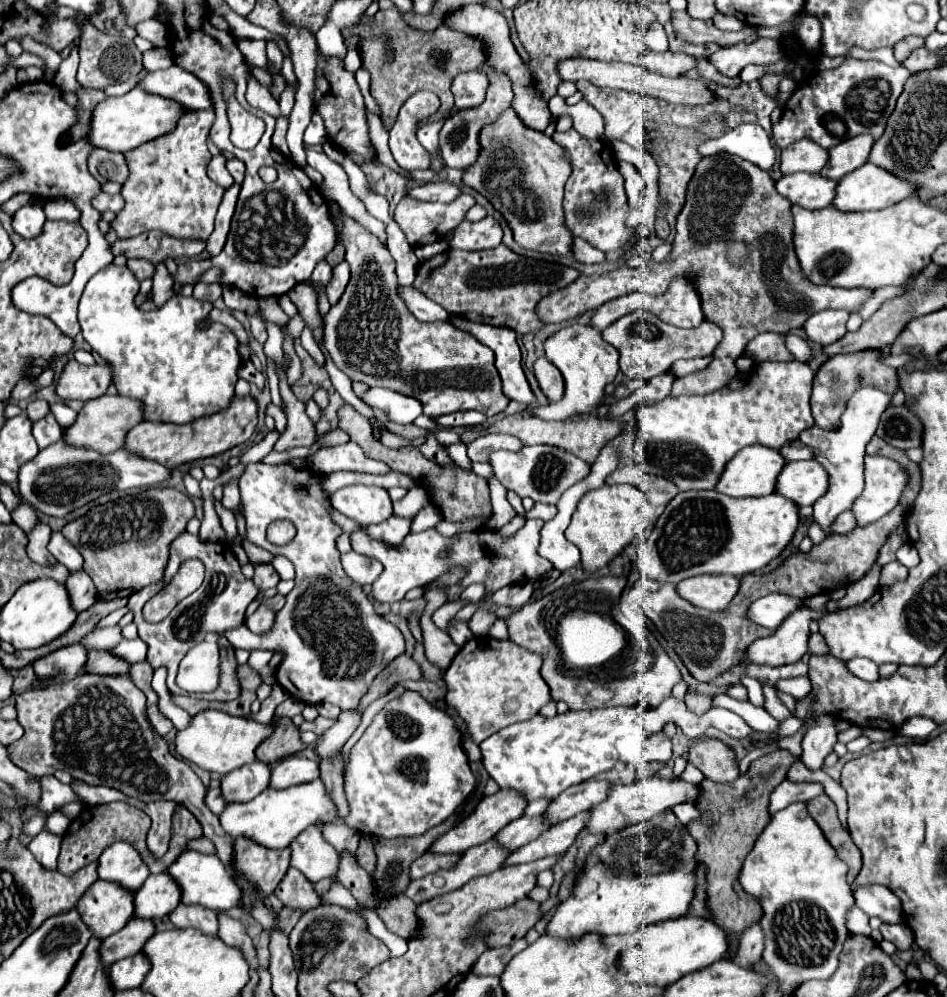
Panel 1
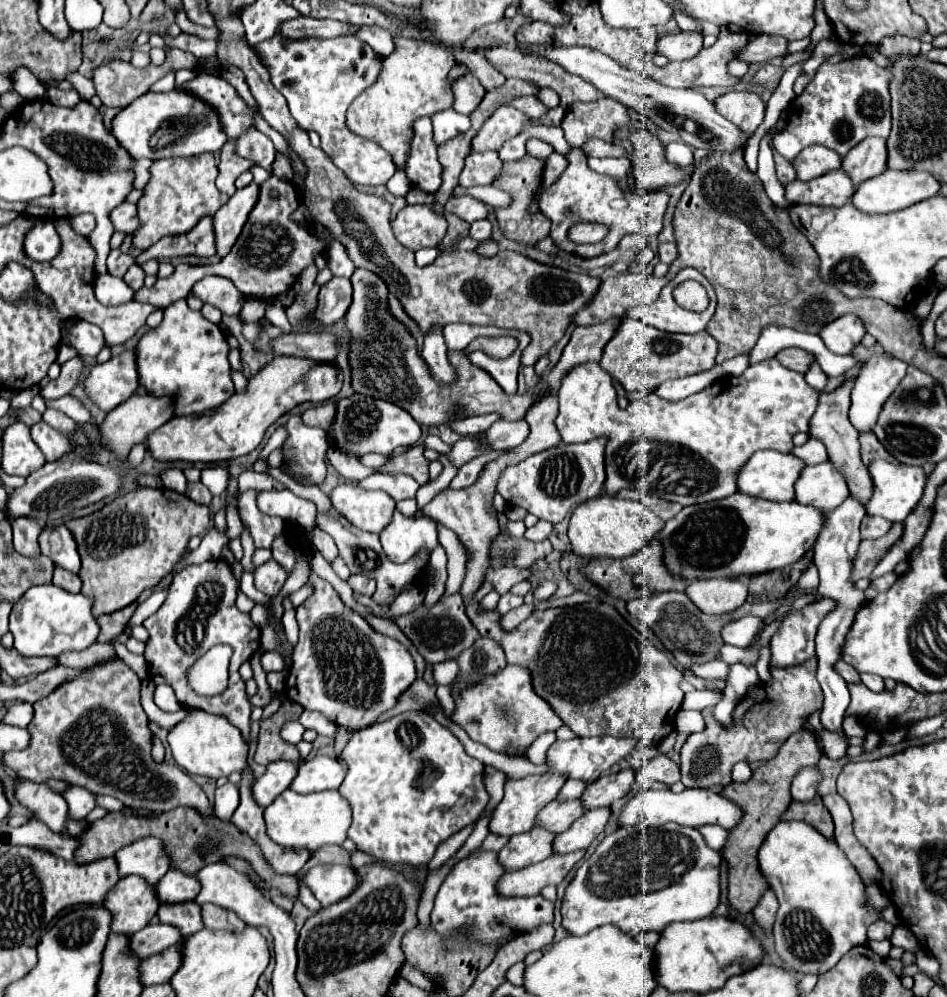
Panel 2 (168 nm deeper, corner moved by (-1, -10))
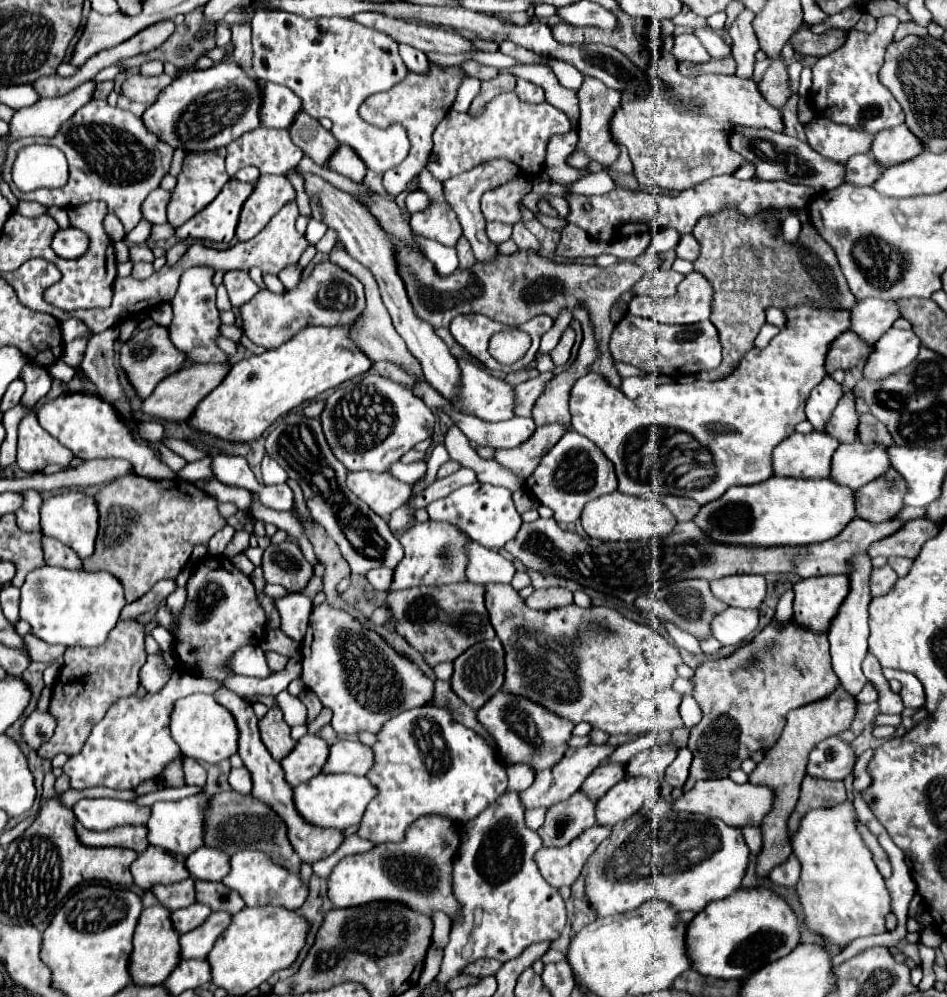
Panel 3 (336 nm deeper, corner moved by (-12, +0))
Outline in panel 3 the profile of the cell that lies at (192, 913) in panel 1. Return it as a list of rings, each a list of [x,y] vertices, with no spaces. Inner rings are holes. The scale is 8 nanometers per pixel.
[[[181,880],[175,884],[155,884],[151,888],[151,892],[157,896],[157,900],[161,904],[165,904],[171,912],[179,910],[179,908],[187,908],[195,902],[195,888],[193,888],[193,880]]]

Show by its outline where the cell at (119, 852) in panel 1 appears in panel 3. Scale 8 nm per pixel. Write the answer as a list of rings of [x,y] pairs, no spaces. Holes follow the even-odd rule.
[[[201,792],[195,796],[183,798],[179,802],[155,802],[153,814],[147,822],[149,844],[161,846],[173,854],[183,854],[183,856],[189,856],[197,848],[201,848],[205,838],[205,808],[209,808],[209,800],[211,796]]]

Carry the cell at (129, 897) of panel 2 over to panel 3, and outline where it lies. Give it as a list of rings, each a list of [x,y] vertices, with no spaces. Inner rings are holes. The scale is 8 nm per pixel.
[[[153,846],[131,864],[131,874],[143,890],[149,890],[153,884],[173,884],[189,878],[185,856],[169,856],[169,852],[161,852],[161,848]]]

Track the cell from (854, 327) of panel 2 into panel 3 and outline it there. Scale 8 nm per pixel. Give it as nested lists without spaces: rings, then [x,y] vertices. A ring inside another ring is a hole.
[[[865,298],[857,302],[851,310],[851,330],[859,334],[865,342],[873,344],[899,318],[901,312],[895,302],[885,302],[881,298]]]

